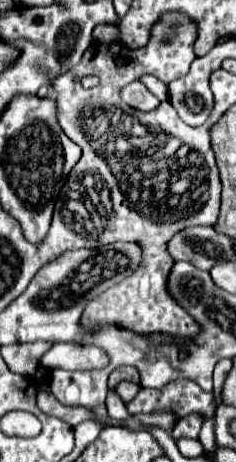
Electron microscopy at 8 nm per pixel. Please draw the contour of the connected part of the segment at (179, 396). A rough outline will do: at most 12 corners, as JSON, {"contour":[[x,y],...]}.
{"contour":[[179,378],[143,388],[125,404],[129,414],[175,410],[181,418],[214,415],[211,392]]}

